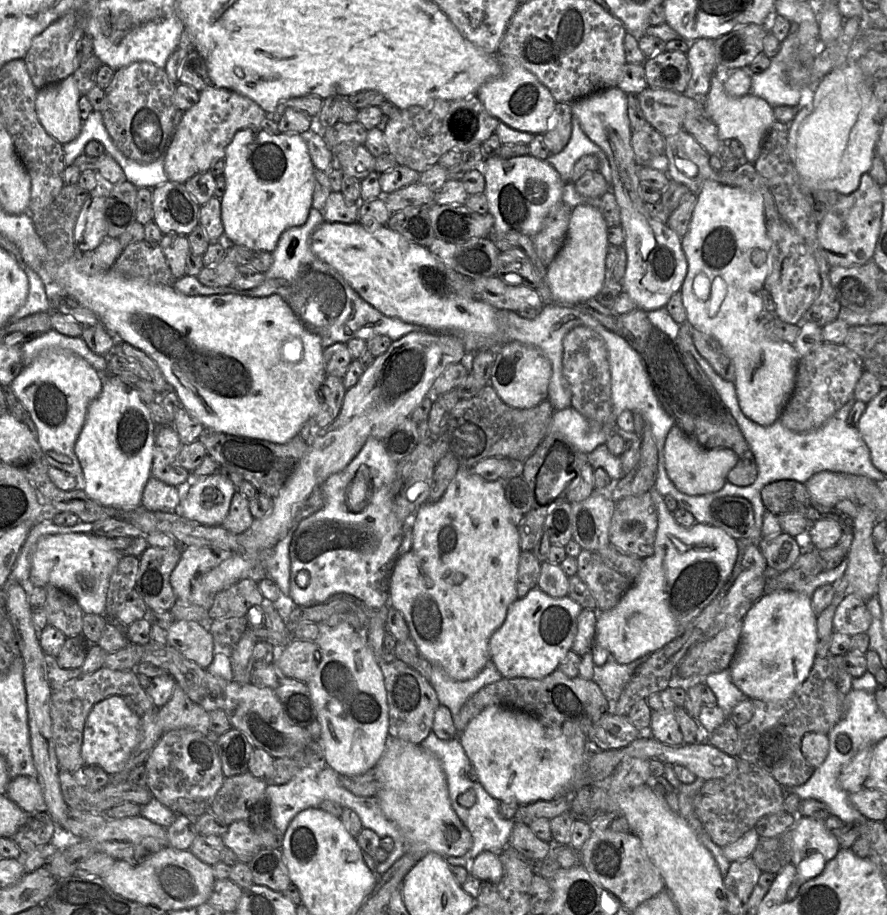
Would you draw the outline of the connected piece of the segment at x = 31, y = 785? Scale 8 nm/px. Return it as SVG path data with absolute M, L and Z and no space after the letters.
M13 777L5 794L28 814L47 811L43 790L36 777Z

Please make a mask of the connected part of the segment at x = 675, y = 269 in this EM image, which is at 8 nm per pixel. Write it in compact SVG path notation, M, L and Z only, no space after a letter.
M617 86L597 91L570 104L581 129L605 154L610 170L610 191L620 209L627 256L622 288L645 312L666 306L671 296L680 291L687 274L687 260L681 237L666 224L650 217L638 194L640 180L631 145L632 128L627 110L627 94Z

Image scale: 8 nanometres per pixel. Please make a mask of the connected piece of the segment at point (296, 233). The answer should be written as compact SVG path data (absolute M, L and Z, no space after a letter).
M311 208L303 225L286 229L272 252L271 267L264 273L263 282L255 288L237 290L231 286L208 287L201 284L196 276L187 274L176 280L173 287L188 296L202 296L197 295L196 291L207 295L239 294L250 297L278 294L289 305L301 325L321 338L323 349L335 343L346 344L356 338L367 341L376 335L385 335L395 341L411 332L439 334L433 328L409 324L383 315L362 299L333 267L318 259L310 248L310 239L314 230L324 221L321 212Z

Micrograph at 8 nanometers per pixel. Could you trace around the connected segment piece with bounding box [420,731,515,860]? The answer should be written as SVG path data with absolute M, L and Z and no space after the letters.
M431 731L420 745L440 760L447 778L452 807L463 824L471 832L473 846L465 857L474 860L485 851L497 854L502 853L509 844L509 838L515 826L515 821L503 818L499 812L500 801L492 797L480 782L474 782L469 778L472 763L462 747L458 735L454 739L443 740Z

